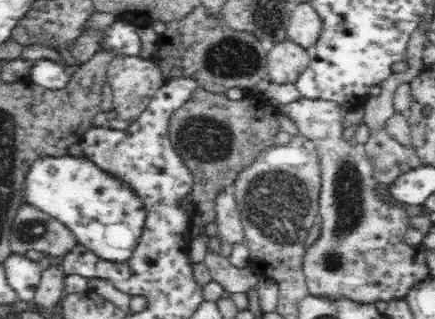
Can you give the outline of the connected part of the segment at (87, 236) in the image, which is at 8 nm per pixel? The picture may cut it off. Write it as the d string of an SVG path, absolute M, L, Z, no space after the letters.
M40 157L26 173L23 188L26 202L61 221L76 236L78 243L90 249L100 259L114 264L124 264L133 256L134 249L145 228L145 204L132 186L122 178L103 170L96 162L85 157Z

